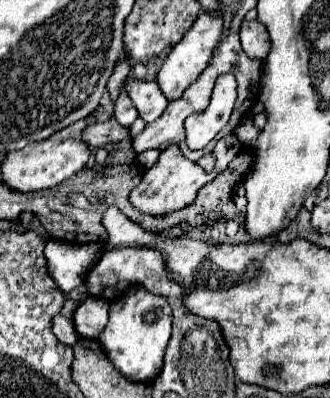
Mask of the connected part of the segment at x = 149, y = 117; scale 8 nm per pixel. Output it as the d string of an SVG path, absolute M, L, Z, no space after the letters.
M127 77L123 87L129 93L133 105L139 111L139 117L145 123L153 123L157 117L161 117L163 109L169 103L165 101L165 95L161 93L161 89L157 89L155 81L137 81L137 79Z

